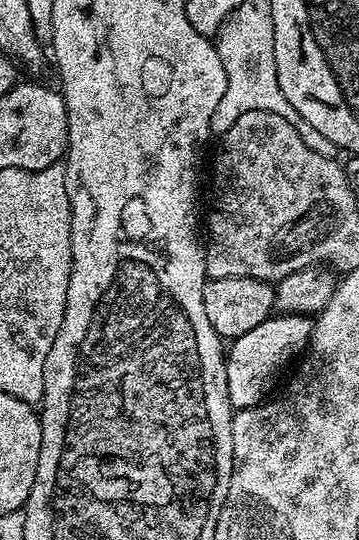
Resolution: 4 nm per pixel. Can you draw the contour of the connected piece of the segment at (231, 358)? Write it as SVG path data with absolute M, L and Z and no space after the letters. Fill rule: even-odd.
M276 313L262 321L262 325L250 329L250 333L242 333L242 337L231 340L226 351L226 389L233 408L256 407L273 394L272 386L283 373L284 366L307 348L312 324L313 320L306 315Z

